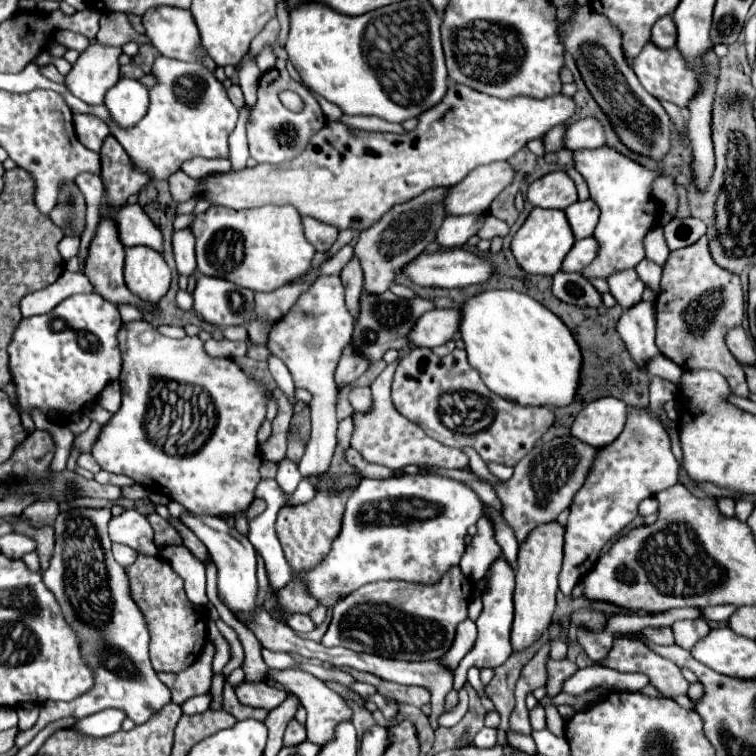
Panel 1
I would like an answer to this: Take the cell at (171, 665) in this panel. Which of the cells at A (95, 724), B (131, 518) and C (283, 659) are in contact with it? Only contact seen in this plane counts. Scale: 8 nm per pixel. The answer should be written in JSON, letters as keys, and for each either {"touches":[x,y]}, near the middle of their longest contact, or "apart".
{"A":"apart","B":{"touches":[148,555]},"C":"apart"}

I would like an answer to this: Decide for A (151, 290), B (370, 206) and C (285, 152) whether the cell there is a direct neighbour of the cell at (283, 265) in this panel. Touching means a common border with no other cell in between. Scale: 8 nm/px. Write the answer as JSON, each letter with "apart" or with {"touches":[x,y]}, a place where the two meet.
{"A":"apart","B":{"touches":[261,205]},"C":"apart"}

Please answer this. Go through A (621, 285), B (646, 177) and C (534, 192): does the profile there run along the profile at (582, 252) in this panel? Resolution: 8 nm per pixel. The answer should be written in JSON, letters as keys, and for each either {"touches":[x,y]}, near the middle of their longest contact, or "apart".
{"A":"apart","B":{"touches":[596,254]},"C":"apart"}

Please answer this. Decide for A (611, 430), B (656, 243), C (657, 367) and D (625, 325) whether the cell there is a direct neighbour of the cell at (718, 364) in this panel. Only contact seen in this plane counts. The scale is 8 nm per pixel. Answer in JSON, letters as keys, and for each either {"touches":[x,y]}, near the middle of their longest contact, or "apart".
{"A":"apart","B":{"touches":[666,260]},"C":{"touches":[671,360]},"D":{"touches":[655,327]}}

